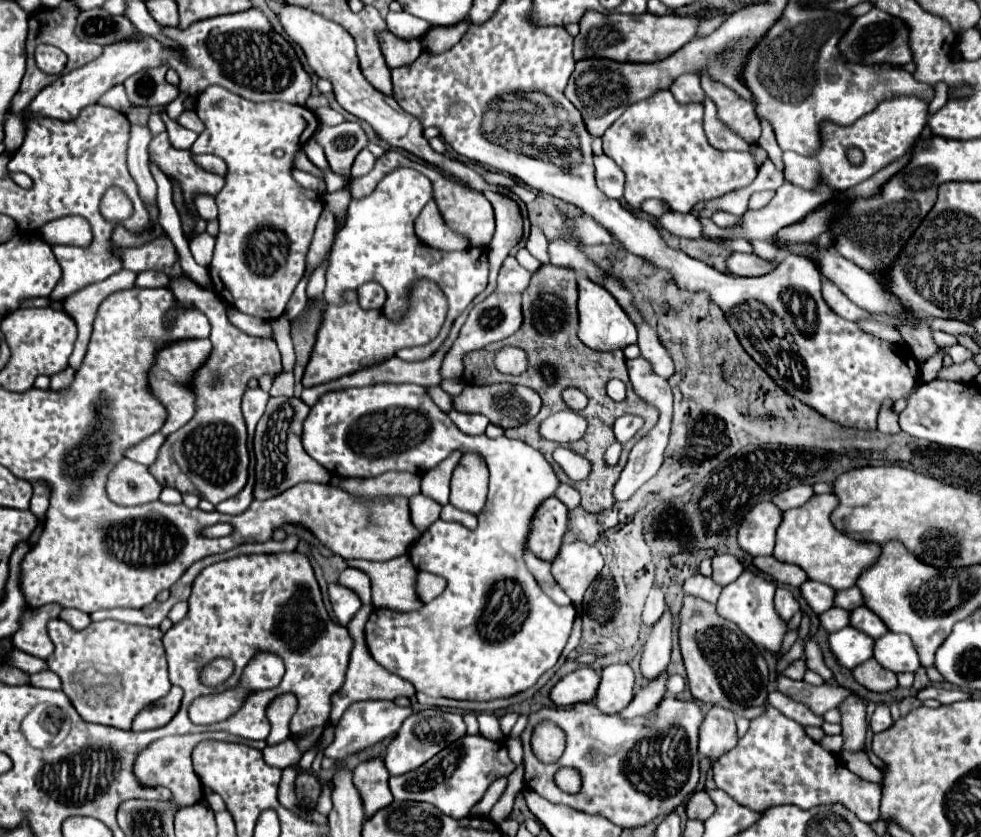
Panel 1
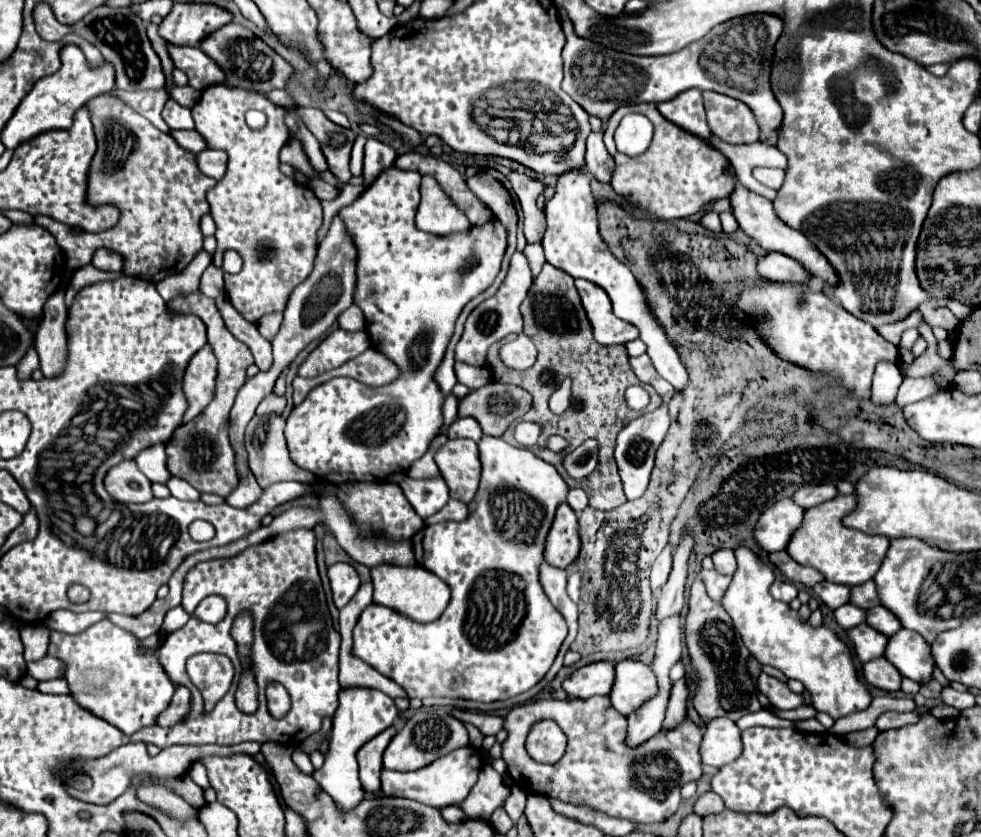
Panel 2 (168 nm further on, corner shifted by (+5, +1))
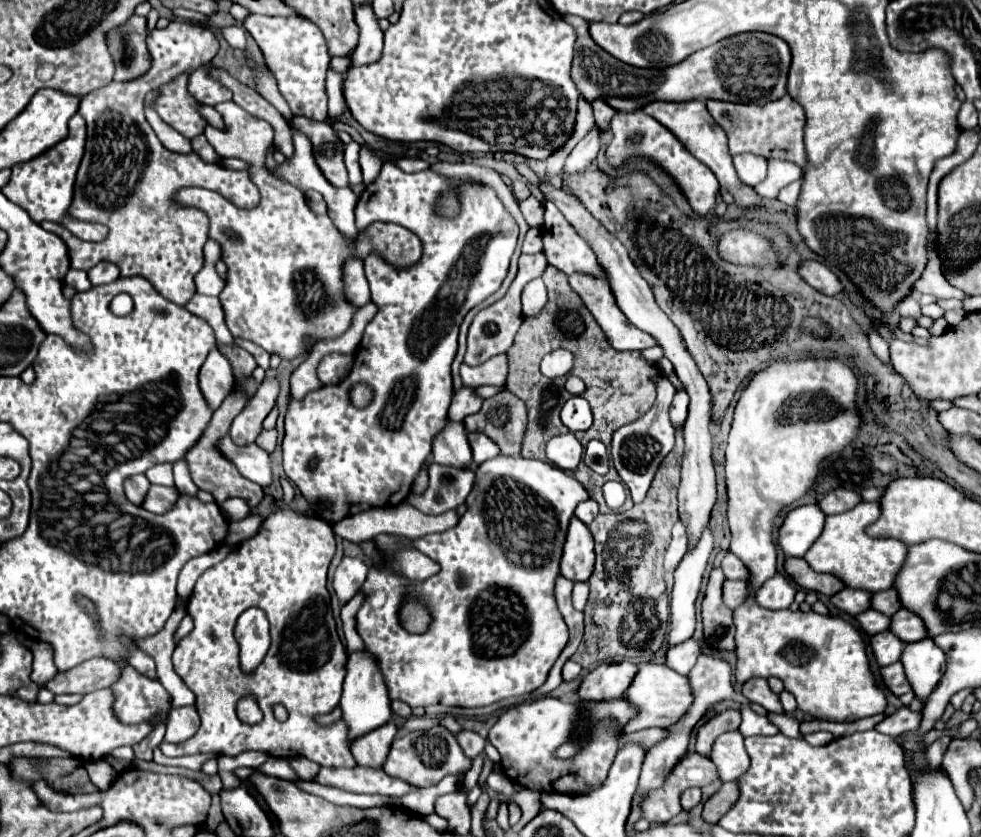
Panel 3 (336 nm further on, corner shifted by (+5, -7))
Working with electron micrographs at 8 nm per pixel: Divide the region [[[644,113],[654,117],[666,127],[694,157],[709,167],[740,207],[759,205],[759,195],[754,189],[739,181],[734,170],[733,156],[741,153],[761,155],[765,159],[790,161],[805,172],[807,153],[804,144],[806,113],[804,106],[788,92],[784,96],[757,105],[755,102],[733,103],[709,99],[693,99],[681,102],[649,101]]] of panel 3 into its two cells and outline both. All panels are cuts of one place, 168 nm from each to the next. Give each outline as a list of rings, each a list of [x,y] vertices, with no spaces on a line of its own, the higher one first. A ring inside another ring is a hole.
[[[788,92],[784,96],[757,105],[755,102],[733,103],[709,99],[707,109],[714,121],[724,129],[731,156],[741,153],[761,155],[765,159],[790,161],[805,172],[807,153],[804,144],[806,113],[804,106]]]
[[[693,99],[681,102],[675,101],[649,101],[643,107],[644,113],[654,117],[656,121],[666,127],[681,143],[689,149],[694,157],[702,161],[709,167],[718,178],[719,185],[726,188],[740,207],[750,207],[759,205],[759,195],[754,189],[739,181],[738,175],[734,170],[733,156],[731,156],[727,143],[727,135],[724,129],[714,121],[707,109],[706,101]]]

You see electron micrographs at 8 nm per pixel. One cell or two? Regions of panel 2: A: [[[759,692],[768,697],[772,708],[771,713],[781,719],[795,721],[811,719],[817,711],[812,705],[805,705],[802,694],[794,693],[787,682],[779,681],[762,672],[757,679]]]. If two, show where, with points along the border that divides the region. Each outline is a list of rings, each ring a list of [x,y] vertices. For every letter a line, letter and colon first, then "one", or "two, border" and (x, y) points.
A: two, border (804, 705), (792, 709), (781, 709), (772, 706)

